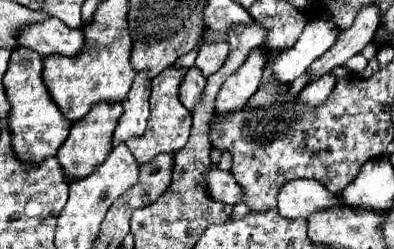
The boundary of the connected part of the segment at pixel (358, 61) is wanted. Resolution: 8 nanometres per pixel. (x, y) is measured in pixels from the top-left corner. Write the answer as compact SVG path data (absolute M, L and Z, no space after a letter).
M356 53L352 59L348 59L348 63L344 63L344 67L346 67L348 71L352 71L352 73L360 73L366 65L368 65L368 61L364 59L362 53Z

